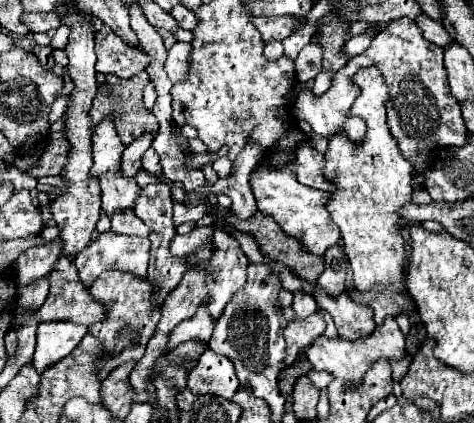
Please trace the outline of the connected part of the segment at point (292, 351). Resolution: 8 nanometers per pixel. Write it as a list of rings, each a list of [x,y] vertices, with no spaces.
[[[314,312],[308,318],[302,318],[302,320],[292,320],[284,330],[284,338],[288,344],[286,364],[292,364],[298,356],[298,352],[302,348],[310,346],[310,342],[314,342],[314,338],[318,338],[324,330],[326,330],[326,322],[318,312]]]

